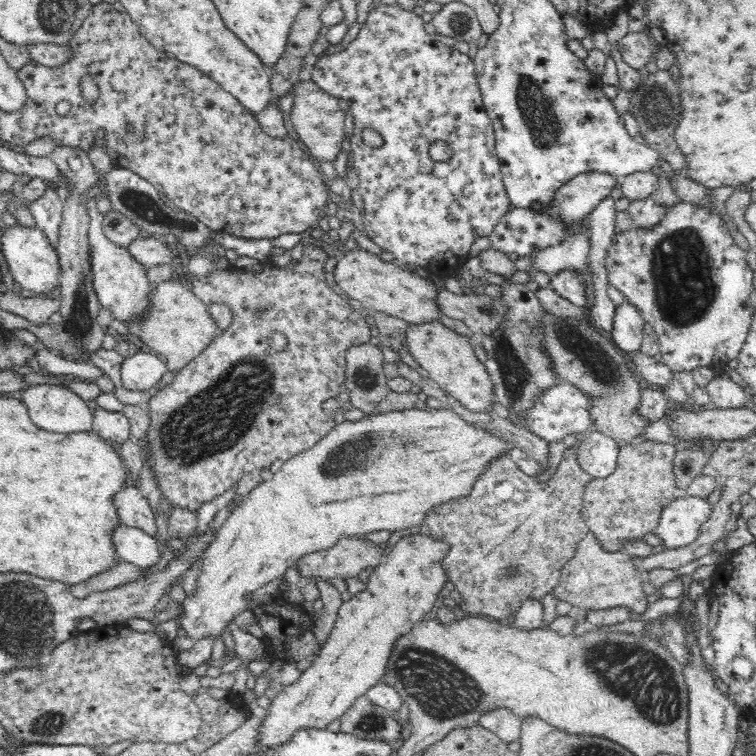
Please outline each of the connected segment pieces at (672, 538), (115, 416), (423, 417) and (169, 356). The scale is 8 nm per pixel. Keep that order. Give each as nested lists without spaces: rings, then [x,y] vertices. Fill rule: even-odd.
[[[686,496],[670,502],[660,516],[660,524],[654,530],[668,548],[678,548],[694,542],[700,536],[700,528],[710,520],[714,506],[706,497]]]
[[[99,406],[93,411],[91,430],[99,438],[115,446],[121,445],[134,435],[129,420],[122,410],[108,411]]]
[[[444,407],[442,409],[427,408],[419,409],[412,408],[410,410],[390,411],[387,413],[376,412],[374,415],[364,416],[362,419],[354,422],[344,421],[343,423],[335,425],[330,430],[328,436],[324,436],[320,442],[316,442],[312,448],[308,448],[306,452],[290,458],[284,462],[281,469],[275,472],[271,480],[262,481],[254,490],[247,496],[246,500],[236,507],[233,513],[226,519],[225,523],[217,530],[214,538],[207,544],[200,561],[202,562],[201,571],[197,578],[196,588],[192,593],[185,592],[184,600],[179,604],[178,613],[176,615],[177,626],[184,630],[184,634],[192,640],[199,641],[204,638],[218,638],[224,634],[232,636],[233,621],[240,613],[246,612],[248,608],[252,609],[252,594],[262,586],[266,586],[268,582],[276,580],[285,575],[288,568],[292,567],[302,556],[309,555],[315,552],[326,550],[338,544],[340,538],[365,538],[368,534],[374,532],[388,531],[388,532],[402,532],[411,529],[413,526],[421,526],[428,514],[434,512],[438,506],[444,504],[451,504],[452,502],[460,501],[465,497],[470,497],[475,488],[478,478],[486,472],[486,468],[490,466],[490,462],[498,460],[500,456],[509,455],[512,446],[502,436],[498,436],[492,431],[472,423],[460,416],[452,408]]]
[[[174,278],[173,281],[154,285],[152,308],[148,316],[128,326],[127,330],[140,338],[150,349],[166,357],[167,371],[175,374],[204,353],[208,346],[218,343],[222,330],[208,308],[209,305],[190,290],[186,290],[181,282]]]

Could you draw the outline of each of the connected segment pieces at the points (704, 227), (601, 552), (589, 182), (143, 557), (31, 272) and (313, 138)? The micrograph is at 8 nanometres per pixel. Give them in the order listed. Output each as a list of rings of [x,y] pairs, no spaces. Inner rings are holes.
[[[680,202],[670,208],[668,215],[655,226],[654,229],[632,229],[629,232],[615,234],[614,239],[607,249],[607,258],[605,268],[608,272],[608,281],[610,286],[614,286],[642,313],[644,320],[655,330],[657,339],[660,344],[660,352],[662,353],[663,363],[668,365],[676,374],[680,372],[691,372],[700,366],[712,366],[720,362],[730,362],[739,356],[743,345],[746,343],[748,333],[751,328],[752,310],[749,306],[749,300],[754,288],[753,270],[748,266],[746,261],[746,252],[738,247],[734,242],[730,230],[723,224],[718,214],[709,214],[707,208],[688,206],[687,203]]]
[[[588,532],[577,544],[571,560],[561,570],[559,584],[552,592],[560,602],[568,602],[581,611],[606,610],[616,606],[628,606],[633,612],[644,612],[648,604],[647,596],[642,592],[645,576],[638,572],[631,563],[631,556],[624,551],[605,551]]]
[[[608,173],[580,174],[556,192],[550,212],[553,216],[563,218],[567,224],[580,222],[618,188],[619,181],[619,178]]]
[[[120,524],[112,539],[121,560],[141,569],[153,568],[160,562],[157,539],[139,528]]]
[[[8,228],[2,238],[2,251],[13,280],[25,294],[44,297],[58,290],[61,268],[57,250],[40,228]]]
[[[313,80],[299,81],[295,86],[294,102],[287,119],[295,128],[296,138],[316,162],[335,160],[341,149],[340,143],[345,134],[346,122],[346,115],[338,105],[338,98],[321,89]]]

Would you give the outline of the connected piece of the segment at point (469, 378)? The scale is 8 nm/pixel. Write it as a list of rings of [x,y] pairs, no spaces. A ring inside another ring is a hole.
[[[439,321],[426,322],[426,324],[409,324],[406,330],[406,342],[408,351],[414,359],[428,371],[428,378],[434,381],[445,392],[457,400],[470,412],[492,412],[492,406],[497,403],[496,387],[490,379],[490,373],[486,366],[478,360],[468,337],[444,327]]]

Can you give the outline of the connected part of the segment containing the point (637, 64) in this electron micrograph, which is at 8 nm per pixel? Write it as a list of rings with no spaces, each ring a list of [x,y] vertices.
[[[647,30],[630,32],[620,39],[617,50],[621,53],[624,62],[634,70],[644,68],[650,62],[650,56],[657,46]]]

